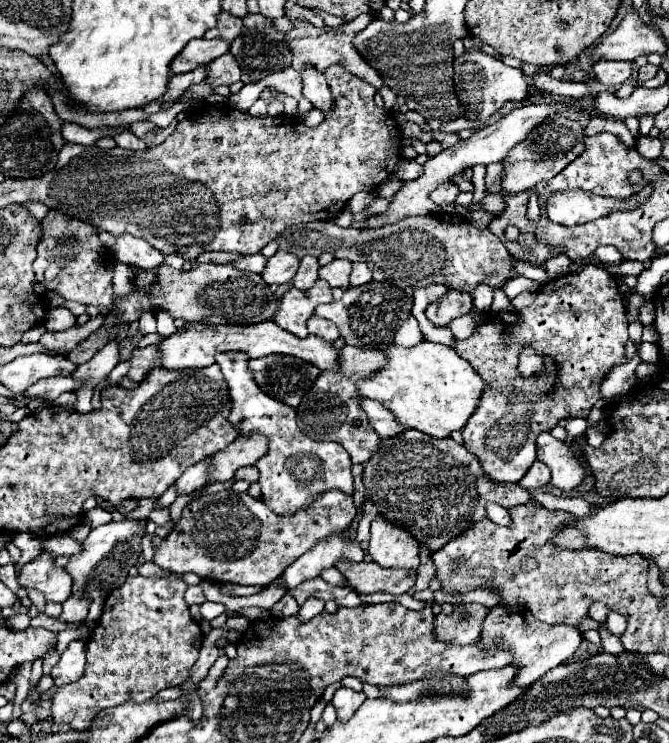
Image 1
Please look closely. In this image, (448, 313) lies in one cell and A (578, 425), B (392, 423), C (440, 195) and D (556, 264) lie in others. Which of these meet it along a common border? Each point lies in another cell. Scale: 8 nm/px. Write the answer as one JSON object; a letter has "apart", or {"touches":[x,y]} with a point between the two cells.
{"A":"apart","B":"apart","C":"apart","D":"apart"}

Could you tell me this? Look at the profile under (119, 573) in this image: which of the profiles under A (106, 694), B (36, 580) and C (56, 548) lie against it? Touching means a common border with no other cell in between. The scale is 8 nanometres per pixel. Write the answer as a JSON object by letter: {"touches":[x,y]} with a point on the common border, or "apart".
{"A":{"touches":[108,596]},"B":{"touches":[71,577]},"C":{"touches":[78,552]}}

